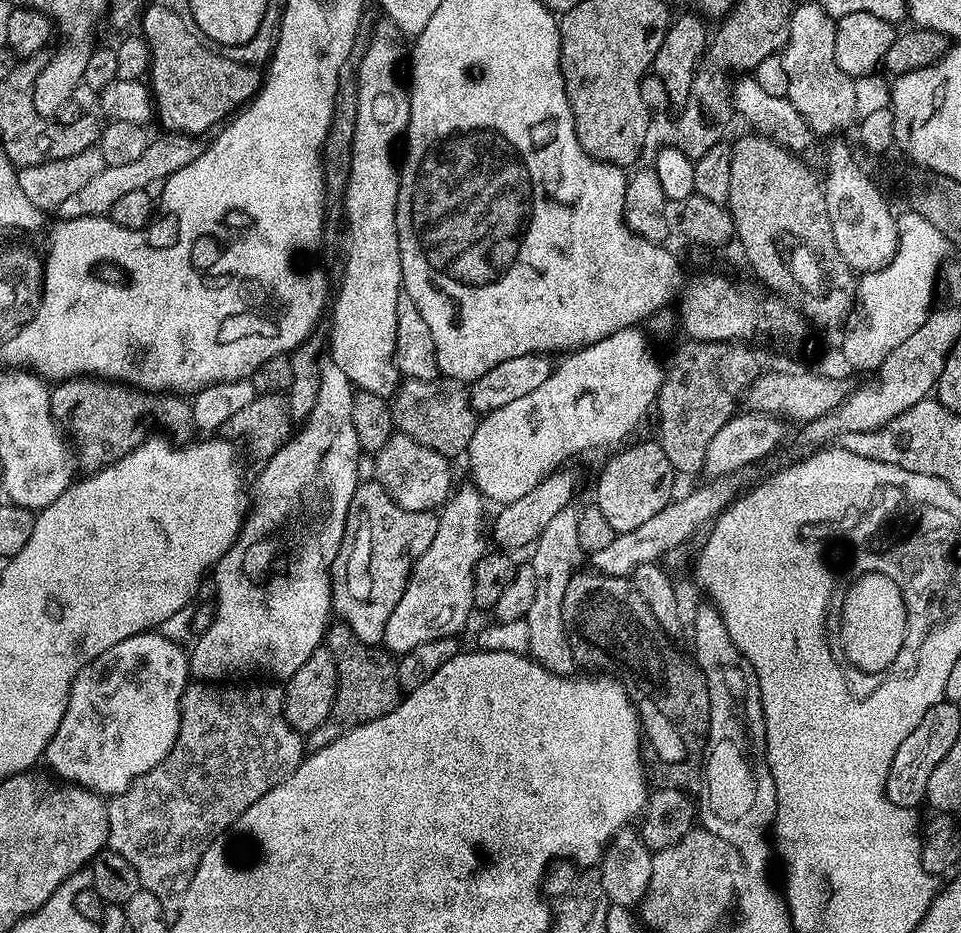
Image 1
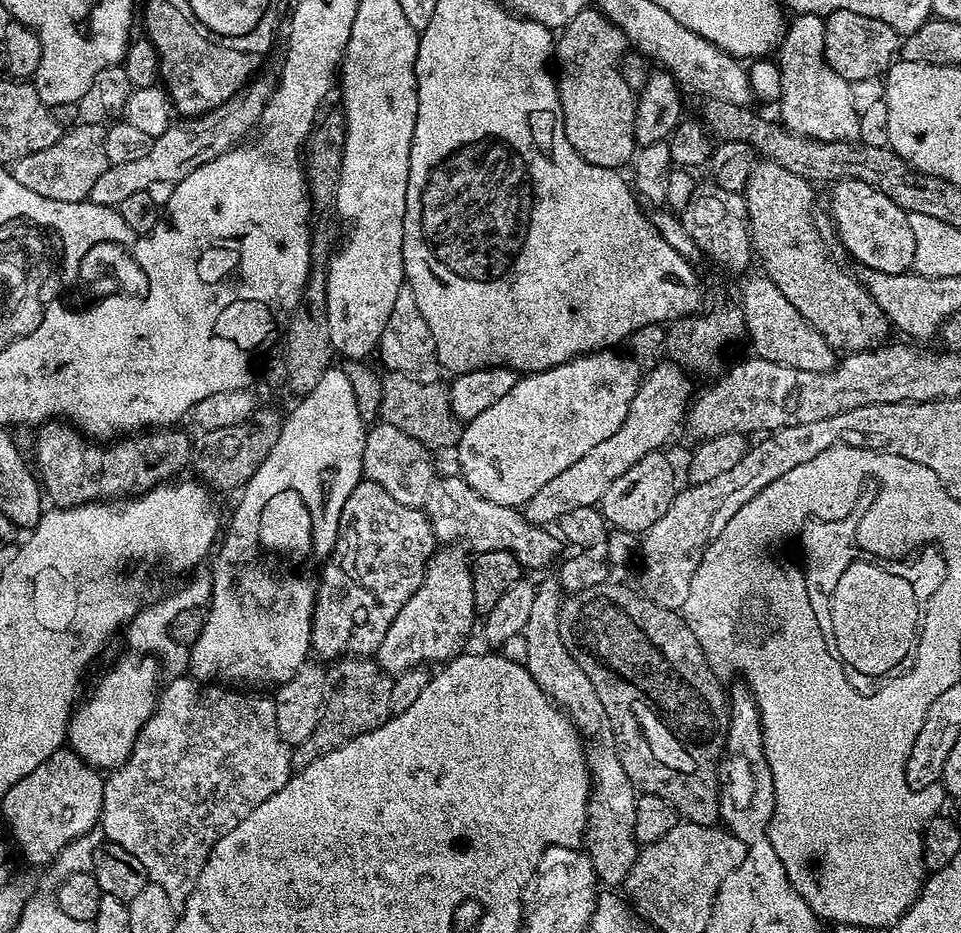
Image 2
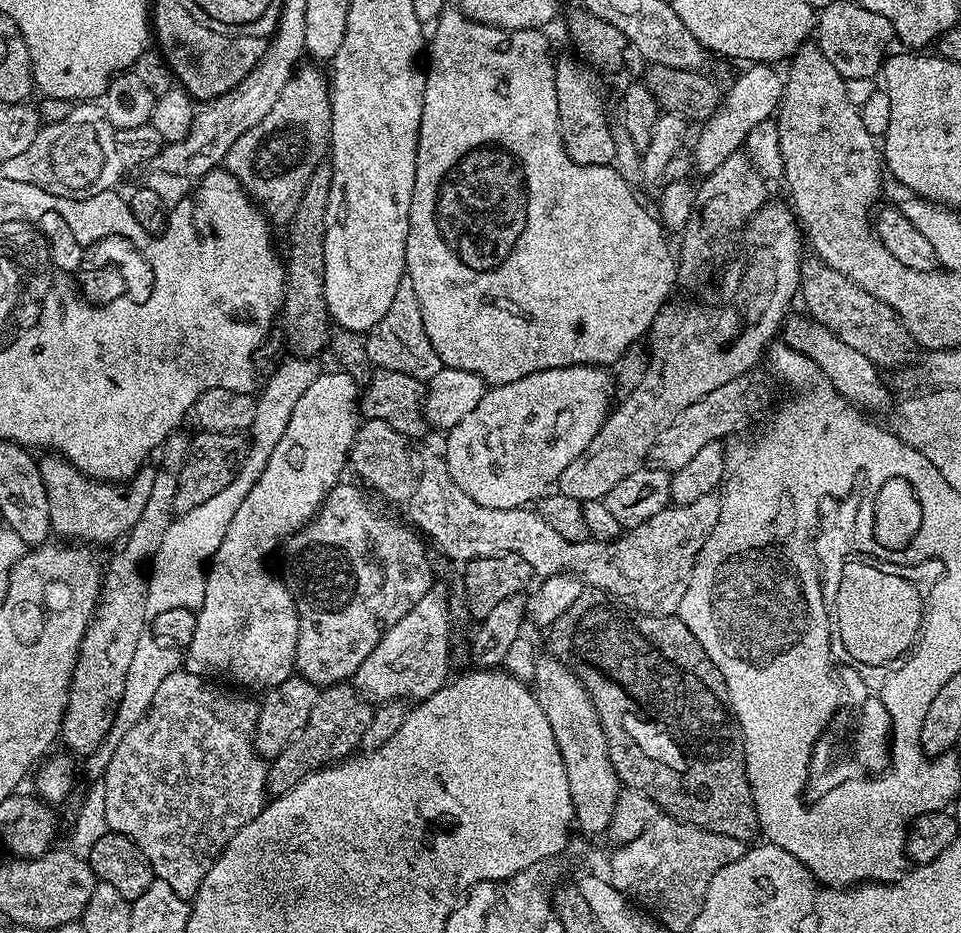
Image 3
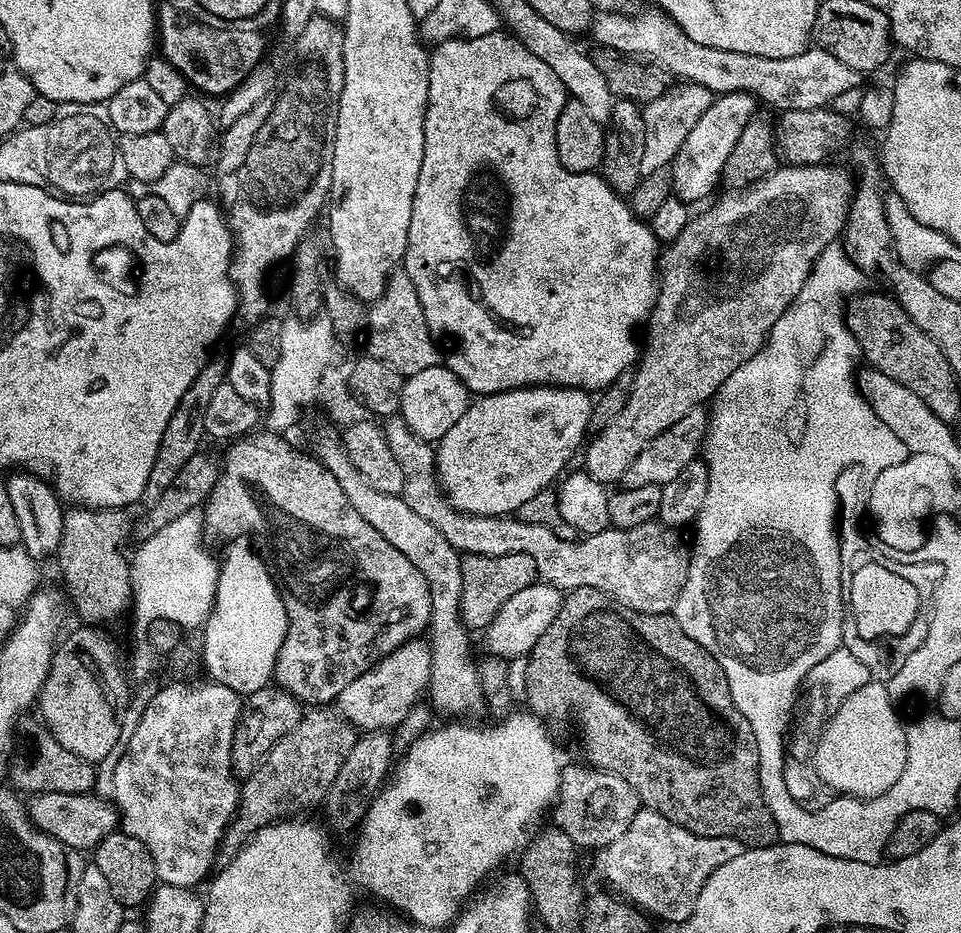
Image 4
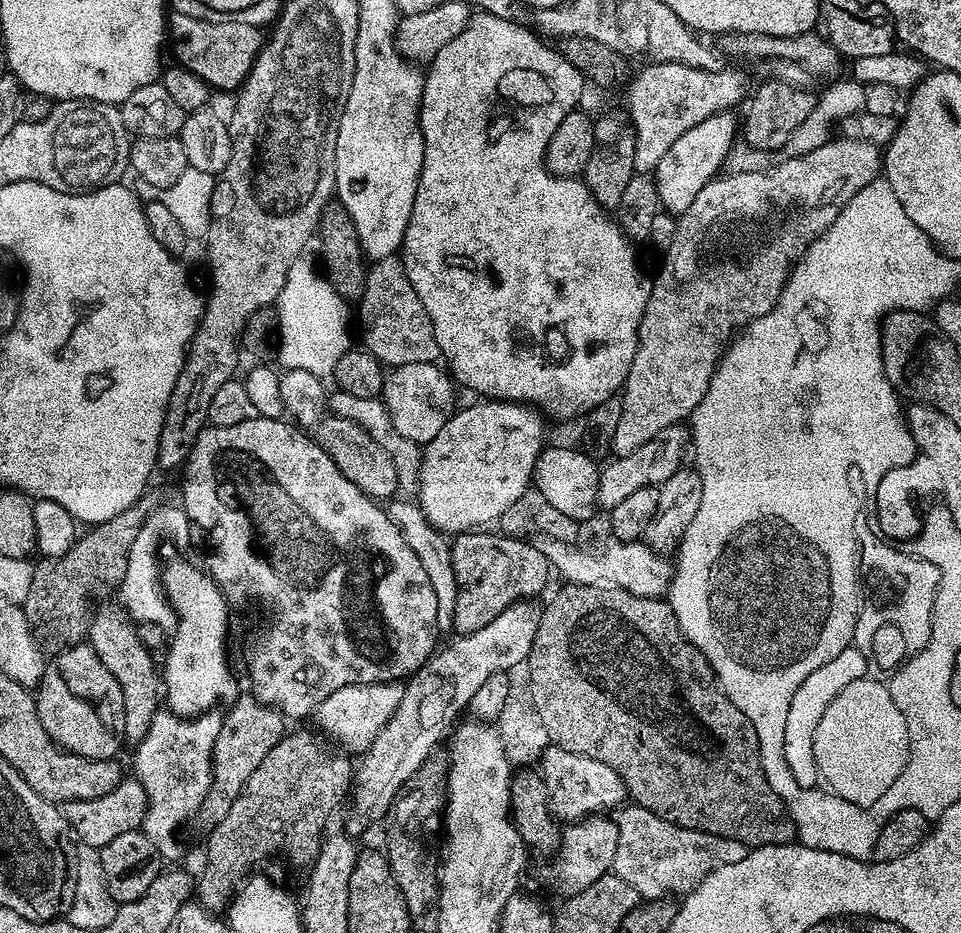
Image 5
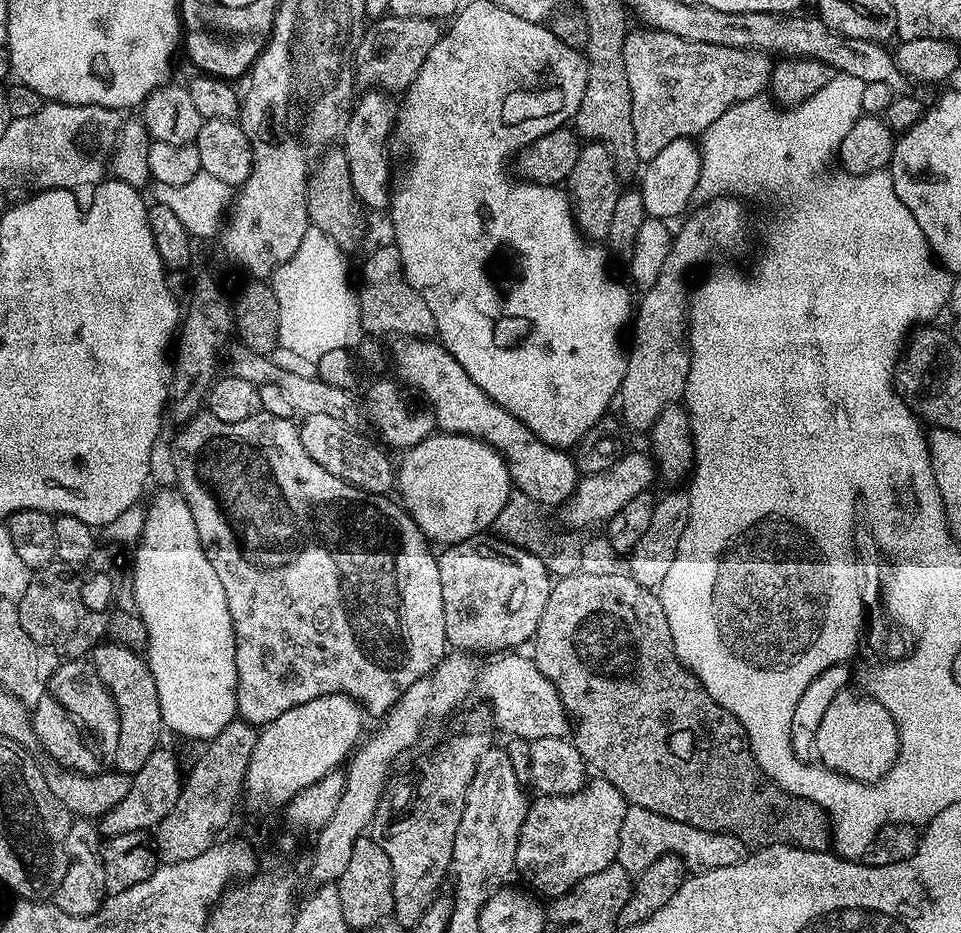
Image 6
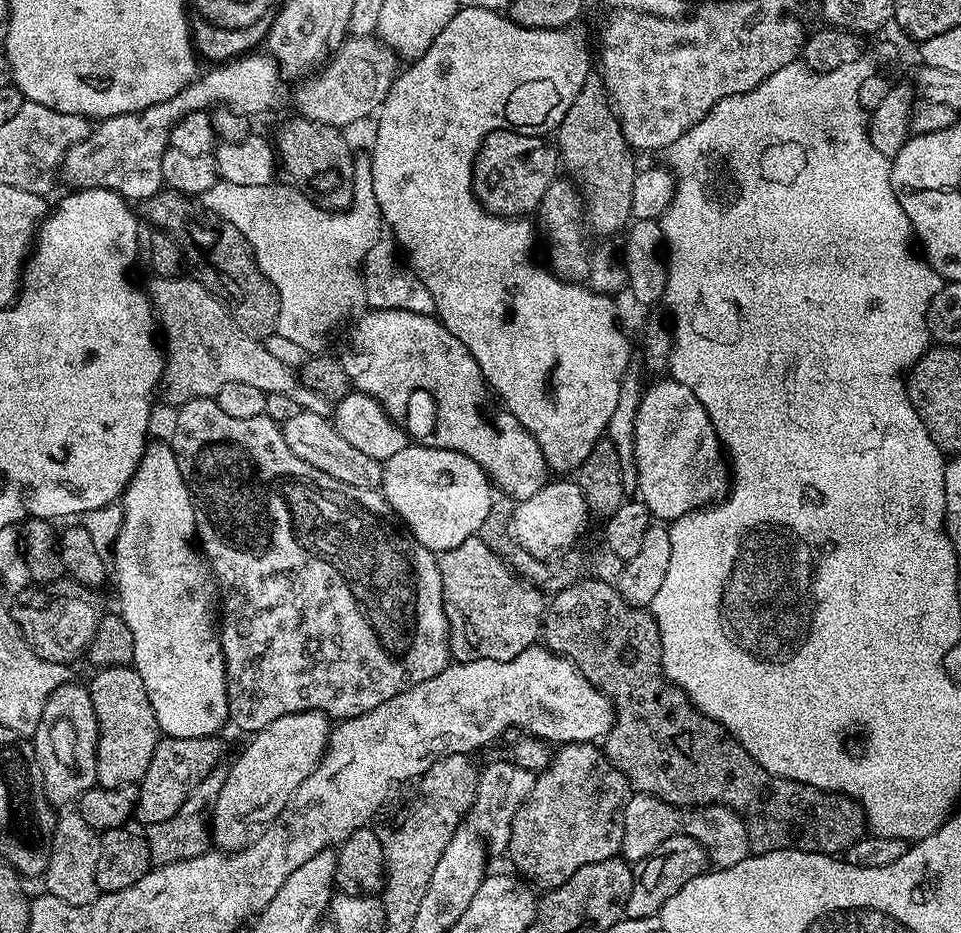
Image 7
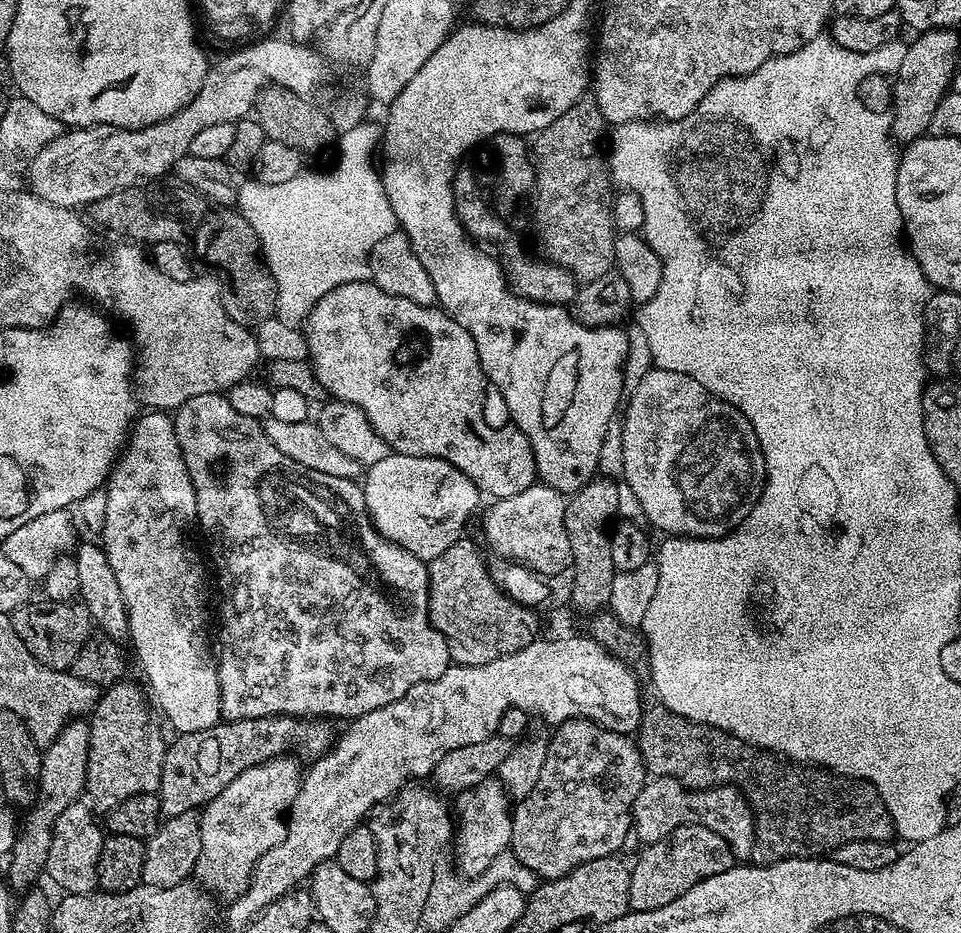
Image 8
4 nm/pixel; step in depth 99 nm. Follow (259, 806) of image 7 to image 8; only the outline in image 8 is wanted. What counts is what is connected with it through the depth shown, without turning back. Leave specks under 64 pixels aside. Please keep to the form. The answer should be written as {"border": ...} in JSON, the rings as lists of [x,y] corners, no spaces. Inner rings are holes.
{"border":[[[285,754],[250,766],[242,770],[242,774],[238,774],[238,778],[218,794],[218,798],[204,805],[200,812],[202,850],[194,873],[195,883],[201,889],[227,898],[235,898],[245,892],[262,854],[286,838],[288,809],[298,794],[302,779],[299,763],[299,759]]]}

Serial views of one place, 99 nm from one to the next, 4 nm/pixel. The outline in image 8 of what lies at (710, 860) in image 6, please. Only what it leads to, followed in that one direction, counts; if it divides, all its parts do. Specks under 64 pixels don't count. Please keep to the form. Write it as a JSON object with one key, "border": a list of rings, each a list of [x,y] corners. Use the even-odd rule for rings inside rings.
{"border":[[[657,776],[645,783],[644,789],[634,798],[632,826],[634,836],[647,846],[669,836],[678,826],[697,824],[714,830],[732,848],[737,861],[744,862],[752,855],[756,844],[756,820],[752,816],[752,805],[739,788],[723,784],[717,788],[688,788],[673,776]]]}

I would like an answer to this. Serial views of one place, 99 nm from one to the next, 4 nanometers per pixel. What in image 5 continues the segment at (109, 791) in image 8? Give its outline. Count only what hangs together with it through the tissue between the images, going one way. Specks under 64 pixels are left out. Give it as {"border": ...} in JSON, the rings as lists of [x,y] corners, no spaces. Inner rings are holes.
{"border":[[[119,603],[104,604],[93,611],[88,625],[87,643],[92,645],[94,654],[102,658],[102,666],[114,674],[118,686],[122,686],[122,706],[126,726],[124,740],[135,742],[142,739],[146,730],[150,730],[150,722],[162,704],[162,676],[153,653],[142,646],[142,638],[138,638],[136,624]]]}

